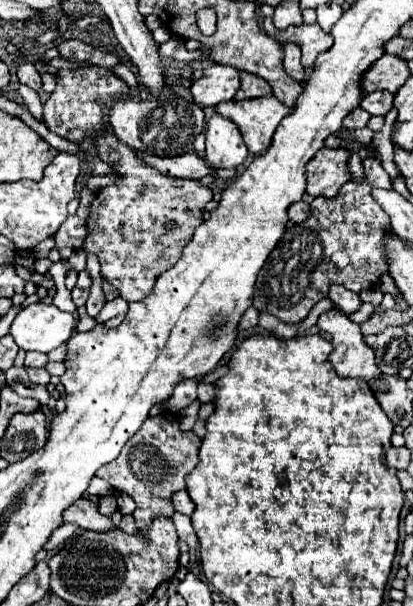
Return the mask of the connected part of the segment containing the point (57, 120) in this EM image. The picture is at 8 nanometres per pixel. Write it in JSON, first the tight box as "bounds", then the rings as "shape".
{"bounds":[44,39,130,143],"shape":[[[78,39],[62,41],[56,49],[62,59],[72,59],[80,63],[80,67],[60,69],[58,73],[54,73],[56,89],[52,91],[50,99],[44,103],[44,121],[46,121],[46,127],[56,135],[68,141],[80,143],[86,137],[94,137],[106,131],[104,103],[110,103],[114,99],[118,101],[130,99],[130,87],[114,73],[114,67],[122,63],[118,55],[112,55],[100,47],[94,47]]]}

